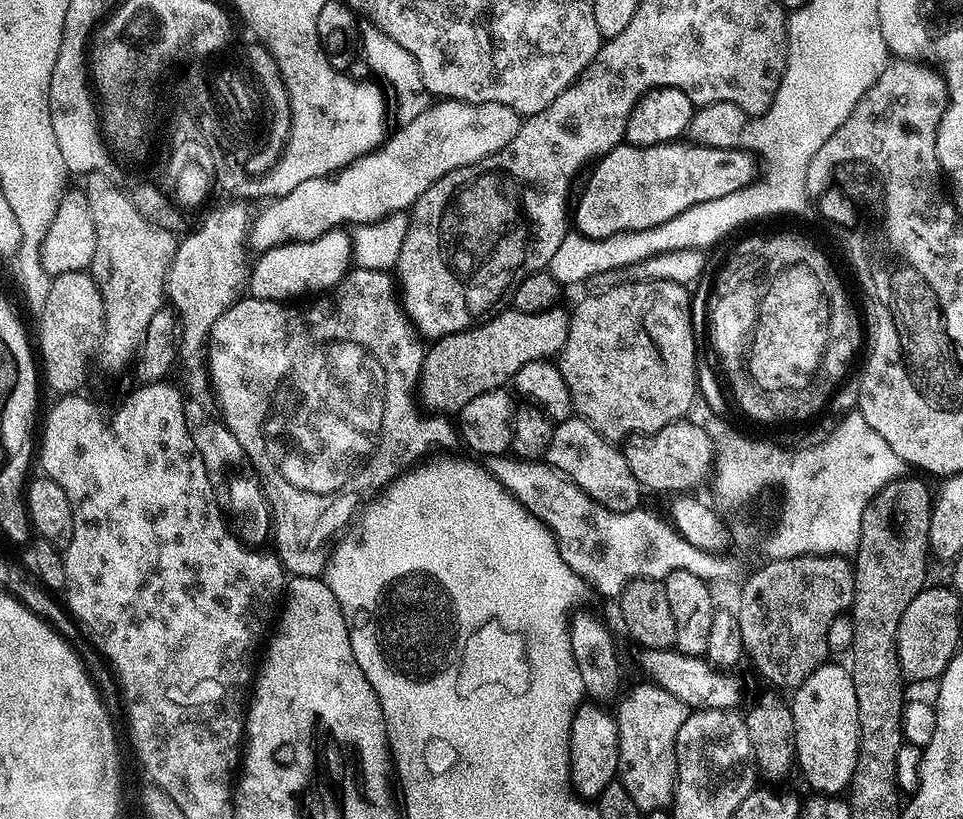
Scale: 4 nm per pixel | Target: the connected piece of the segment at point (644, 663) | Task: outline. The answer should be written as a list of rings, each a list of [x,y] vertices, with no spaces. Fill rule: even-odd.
[[[645,649],[640,655],[640,664],[649,675],[649,681],[673,694],[689,708],[699,710],[737,709],[744,696],[744,682],[735,671],[717,669],[705,657],[684,656],[675,649]]]

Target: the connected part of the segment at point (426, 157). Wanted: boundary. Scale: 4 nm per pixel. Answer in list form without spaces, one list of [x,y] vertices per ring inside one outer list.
[[[444,98],[429,103],[405,123],[405,128],[393,136],[391,133],[375,152],[360,156],[333,176],[310,178],[290,194],[265,203],[268,205],[260,217],[251,221],[247,243],[253,253],[259,254],[294,240],[313,240],[339,229],[347,220],[354,226],[372,224],[392,212],[411,209],[416,199],[450,170],[482,162],[482,158],[500,152],[518,134],[521,123],[519,112],[498,102],[467,104]]]

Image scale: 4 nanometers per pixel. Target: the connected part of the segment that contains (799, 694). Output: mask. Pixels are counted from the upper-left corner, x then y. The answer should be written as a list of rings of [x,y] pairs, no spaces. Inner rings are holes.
[[[825,662],[817,667],[807,676],[807,678],[793,691],[793,700],[790,700],[790,707],[792,709],[792,717],[794,718],[795,730],[795,748],[796,759],[795,763],[798,768],[805,773],[804,778],[812,787],[813,791],[825,795],[837,795],[843,793],[852,781],[854,766],[857,764],[857,746],[859,744],[859,732],[857,730],[857,694],[854,691],[854,682],[851,671],[844,665],[832,664],[833,662]]]

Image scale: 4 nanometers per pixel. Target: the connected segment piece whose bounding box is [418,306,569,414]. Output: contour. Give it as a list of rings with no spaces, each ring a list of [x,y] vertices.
[[[557,306],[549,312],[539,312],[538,314],[526,314],[515,310],[497,311],[491,318],[485,319],[473,327],[435,341],[431,345],[432,348],[429,347],[425,351],[424,361],[420,367],[419,403],[423,407],[425,404],[428,407],[425,409],[432,414],[458,414],[462,410],[462,406],[466,406],[466,402],[471,402],[473,398],[478,398],[478,394],[486,394],[495,388],[511,385],[514,374],[518,374],[518,370],[522,370],[522,366],[526,366],[526,362],[555,357],[564,349],[568,333],[569,313],[563,312],[562,309],[563,307]]]

